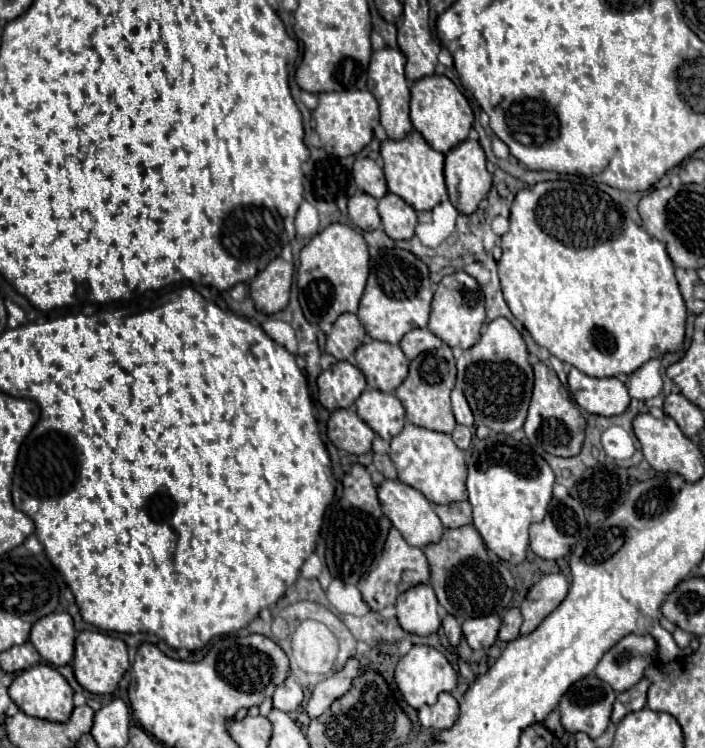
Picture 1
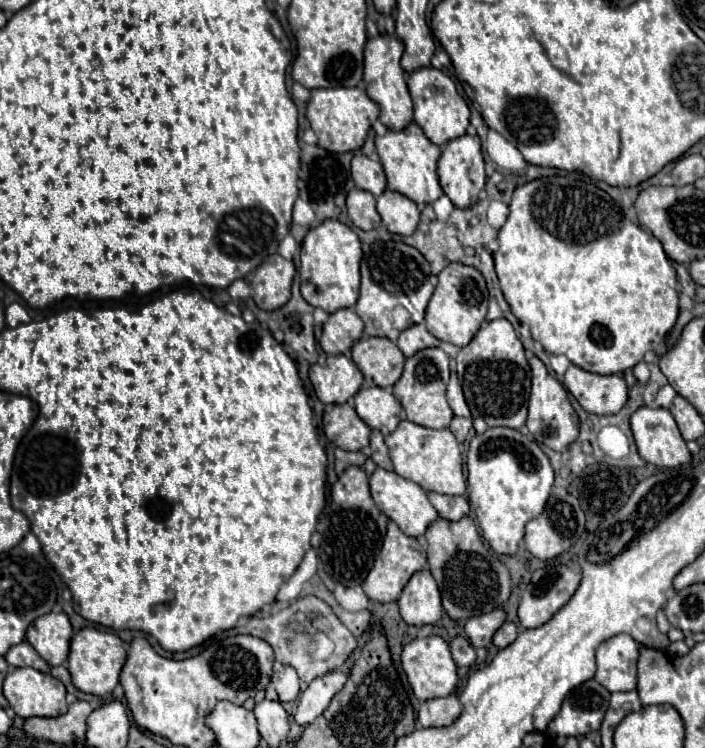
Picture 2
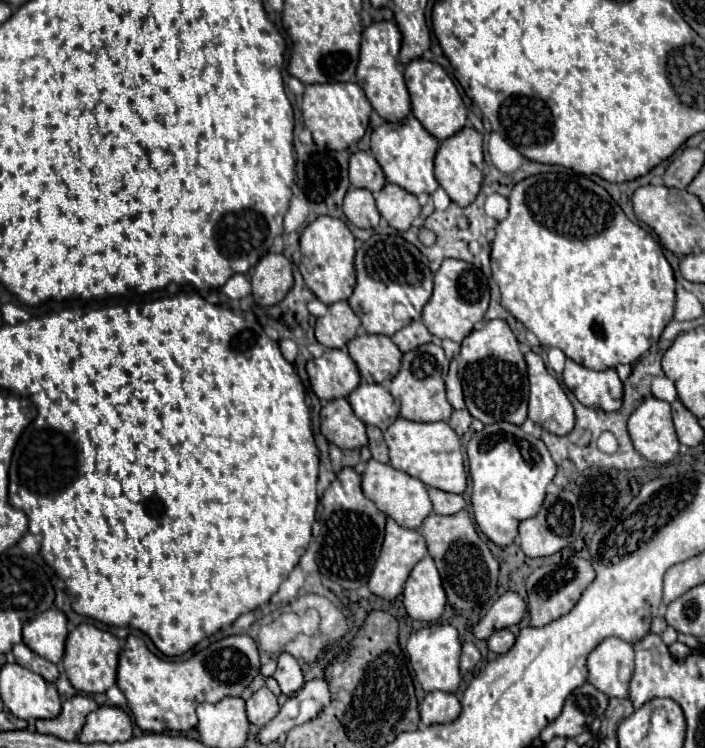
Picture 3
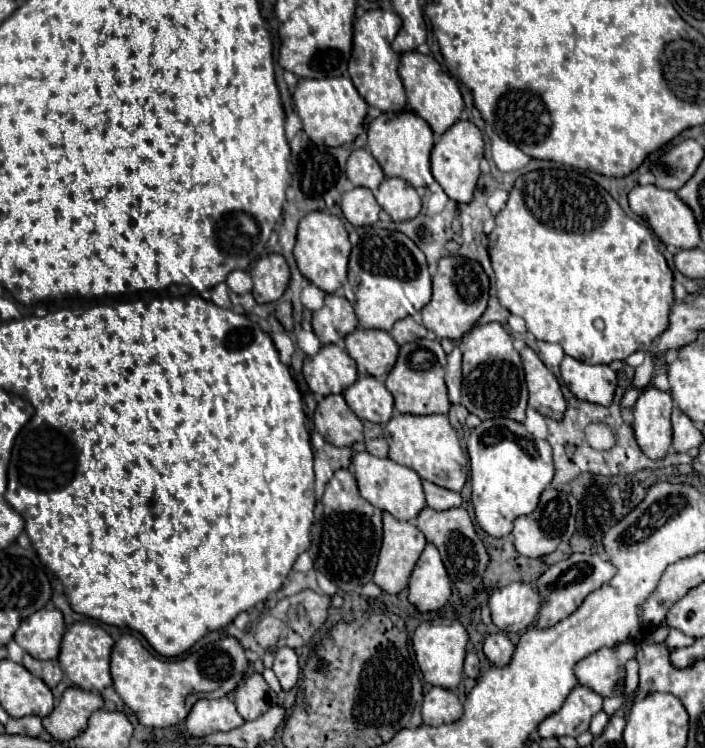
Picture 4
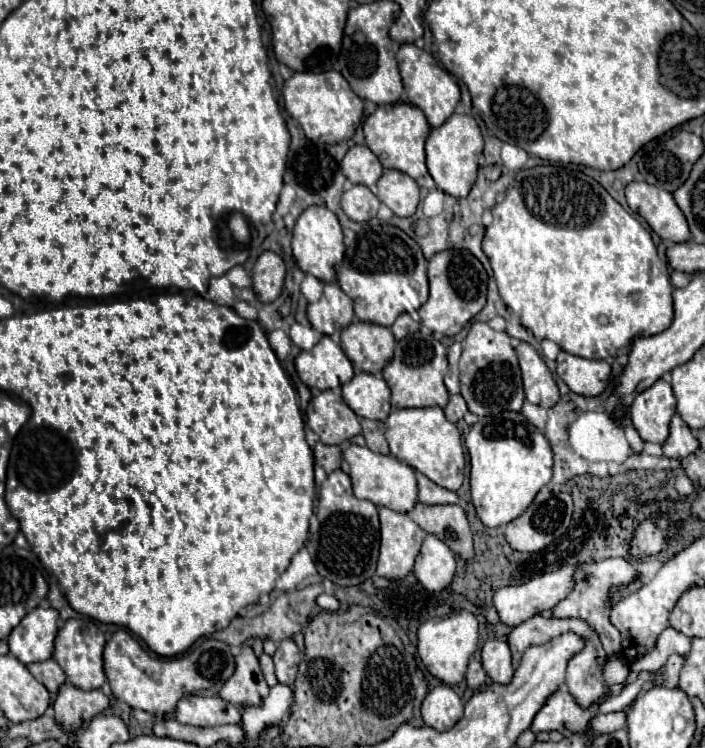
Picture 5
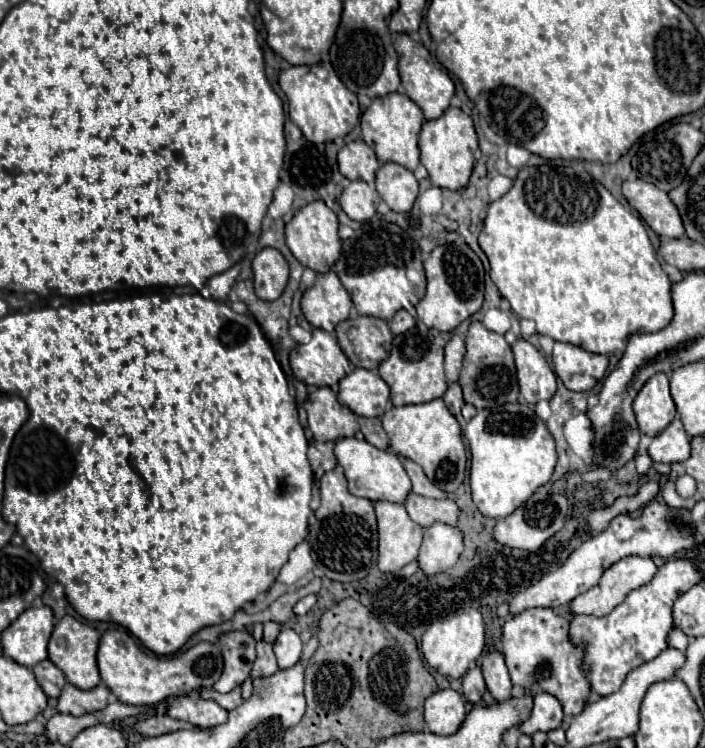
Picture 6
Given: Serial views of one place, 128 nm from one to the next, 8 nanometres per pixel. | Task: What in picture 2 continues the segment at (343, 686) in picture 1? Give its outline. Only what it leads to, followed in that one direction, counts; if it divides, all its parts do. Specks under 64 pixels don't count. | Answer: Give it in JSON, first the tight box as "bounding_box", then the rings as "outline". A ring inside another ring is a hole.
{"bounding_box":[294,672,348,726],"outline":[[[328,672],[320,678],[314,678],[298,698],[294,720],[302,726],[316,720],[328,708],[332,696],[344,686],[346,678],[348,676],[344,672]]]}

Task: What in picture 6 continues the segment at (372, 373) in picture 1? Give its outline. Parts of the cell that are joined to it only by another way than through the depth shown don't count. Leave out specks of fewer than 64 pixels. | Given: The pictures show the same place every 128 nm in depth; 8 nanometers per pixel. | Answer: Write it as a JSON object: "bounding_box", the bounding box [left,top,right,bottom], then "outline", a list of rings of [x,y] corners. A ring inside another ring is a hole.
{"bounding_box":[336,316,392,370],"outline":[[[354,316],[336,326],[342,352],[352,366],[376,370],[390,356],[392,332],[382,318]]]}

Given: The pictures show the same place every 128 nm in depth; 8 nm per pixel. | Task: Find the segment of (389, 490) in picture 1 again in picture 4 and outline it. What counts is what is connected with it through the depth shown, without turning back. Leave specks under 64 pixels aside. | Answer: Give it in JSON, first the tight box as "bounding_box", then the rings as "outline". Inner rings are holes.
{"bounding_box":[352,452,426,520],"outline":[[[356,452],[352,456],[352,468],[358,482],[358,488],[362,488],[362,498],[368,500],[372,506],[390,512],[398,520],[414,520],[420,510],[426,506],[424,492],[422,492],[422,480],[420,476],[402,464],[396,464],[390,458],[378,458],[370,452]]]}

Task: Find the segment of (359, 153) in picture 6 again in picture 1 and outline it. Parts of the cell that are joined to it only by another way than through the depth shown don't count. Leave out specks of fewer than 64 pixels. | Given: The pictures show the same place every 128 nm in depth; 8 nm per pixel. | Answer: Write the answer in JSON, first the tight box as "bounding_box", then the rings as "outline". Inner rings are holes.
{"bounding_box":[354,158,388,200],"outline":[[[358,158],[354,162],[354,180],[356,180],[356,186],[360,190],[364,190],[366,194],[374,196],[376,200],[380,200],[388,188],[386,188],[386,178],[384,178],[384,172],[380,168],[378,162],[374,162],[372,158]]]}

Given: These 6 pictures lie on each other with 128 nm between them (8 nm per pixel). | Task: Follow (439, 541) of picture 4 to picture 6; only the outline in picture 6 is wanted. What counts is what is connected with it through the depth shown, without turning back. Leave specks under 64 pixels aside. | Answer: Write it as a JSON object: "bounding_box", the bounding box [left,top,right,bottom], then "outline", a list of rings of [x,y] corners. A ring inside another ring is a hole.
{"bounding_box":[404,492,458,528],"outline":[[[410,492],[404,502],[404,508],[408,510],[410,518],[424,528],[432,526],[434,522],[456,524],[458,520],[458,506],[452,498],[436,500],[436,498],[426,498],[426,496]]]}

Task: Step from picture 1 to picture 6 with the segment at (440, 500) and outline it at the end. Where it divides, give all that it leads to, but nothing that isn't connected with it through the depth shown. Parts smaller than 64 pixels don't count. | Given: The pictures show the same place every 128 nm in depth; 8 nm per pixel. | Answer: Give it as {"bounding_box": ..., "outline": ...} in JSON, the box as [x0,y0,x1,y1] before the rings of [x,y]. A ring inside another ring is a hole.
{"bounding_box":[382,398,466,494],"outline":[[[442,398],[424,404],[408,404],[400,408],[390,406],[382,416],[382,426],[390,438],[392,450],[420,464],[424,468],[424,474],[434,486],[452,494],[464,482],[466,448],[462,442],[462,430]]]}

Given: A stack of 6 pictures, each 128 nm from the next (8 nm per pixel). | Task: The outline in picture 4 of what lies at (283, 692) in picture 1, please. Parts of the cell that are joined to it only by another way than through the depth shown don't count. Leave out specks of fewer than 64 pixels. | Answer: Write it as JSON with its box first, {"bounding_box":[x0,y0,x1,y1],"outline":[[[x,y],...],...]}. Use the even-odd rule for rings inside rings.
{"bounding_box":[272,648,300,692],"outline":[[[278,648],[274,652],[274,666],[272,666],[274,674],[278,676],[282,690],[288,692],[290,688],[294,688],[298,684],[300,678],[300,666],[298,666],[298,656],[292,648]]]}

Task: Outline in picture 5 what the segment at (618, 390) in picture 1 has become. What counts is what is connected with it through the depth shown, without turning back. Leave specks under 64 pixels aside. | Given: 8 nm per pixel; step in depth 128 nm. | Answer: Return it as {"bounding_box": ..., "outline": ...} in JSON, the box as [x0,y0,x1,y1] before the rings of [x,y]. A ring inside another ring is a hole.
{"bounding_box":[556,350,610,396],"outline":[[[560,350],[556,364],[556,374],[576,394],[598,396],[608,386],[610,364],[606,360],[588,360]]]}

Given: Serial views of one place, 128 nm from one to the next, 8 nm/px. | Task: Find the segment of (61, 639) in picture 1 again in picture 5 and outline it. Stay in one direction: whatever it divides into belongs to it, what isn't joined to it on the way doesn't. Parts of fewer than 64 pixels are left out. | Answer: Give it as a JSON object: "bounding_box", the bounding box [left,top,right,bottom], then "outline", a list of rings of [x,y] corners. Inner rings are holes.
{"bounding_box":[8,608,58,664],"outline":[[[34,608],[10,632],[8,646],[22,664],[44,662],[52,658],[54,638],[58,634],[58,612],[54,608]]]}

